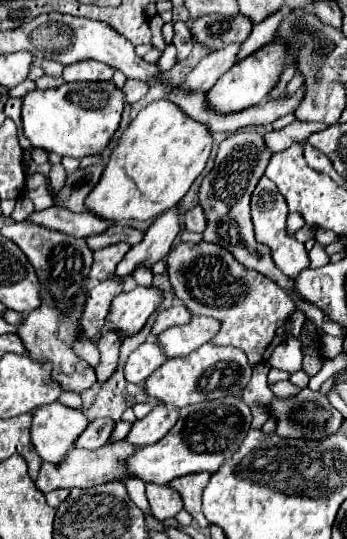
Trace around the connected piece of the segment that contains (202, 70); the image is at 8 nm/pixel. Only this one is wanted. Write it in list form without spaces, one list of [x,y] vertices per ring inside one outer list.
[[[231,43],[231,45],[227,45],[227,47],[219,49],[219,51],[209,53],[187,75],[187,79],[181,83],[181,87],[187,89],[187,91],[193,91],[193,89],[211,89],[217,83],[217,79],[235,65],[239,49],[241,49],[241,43]]]

